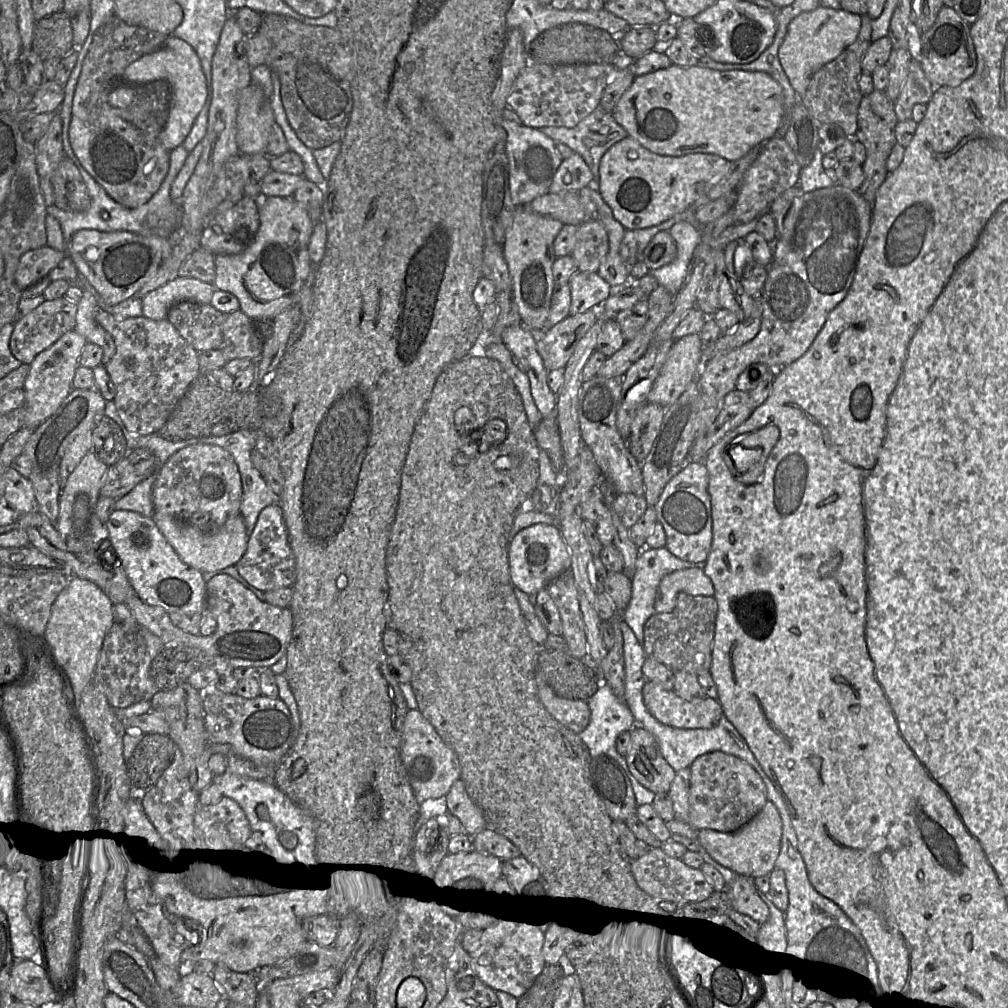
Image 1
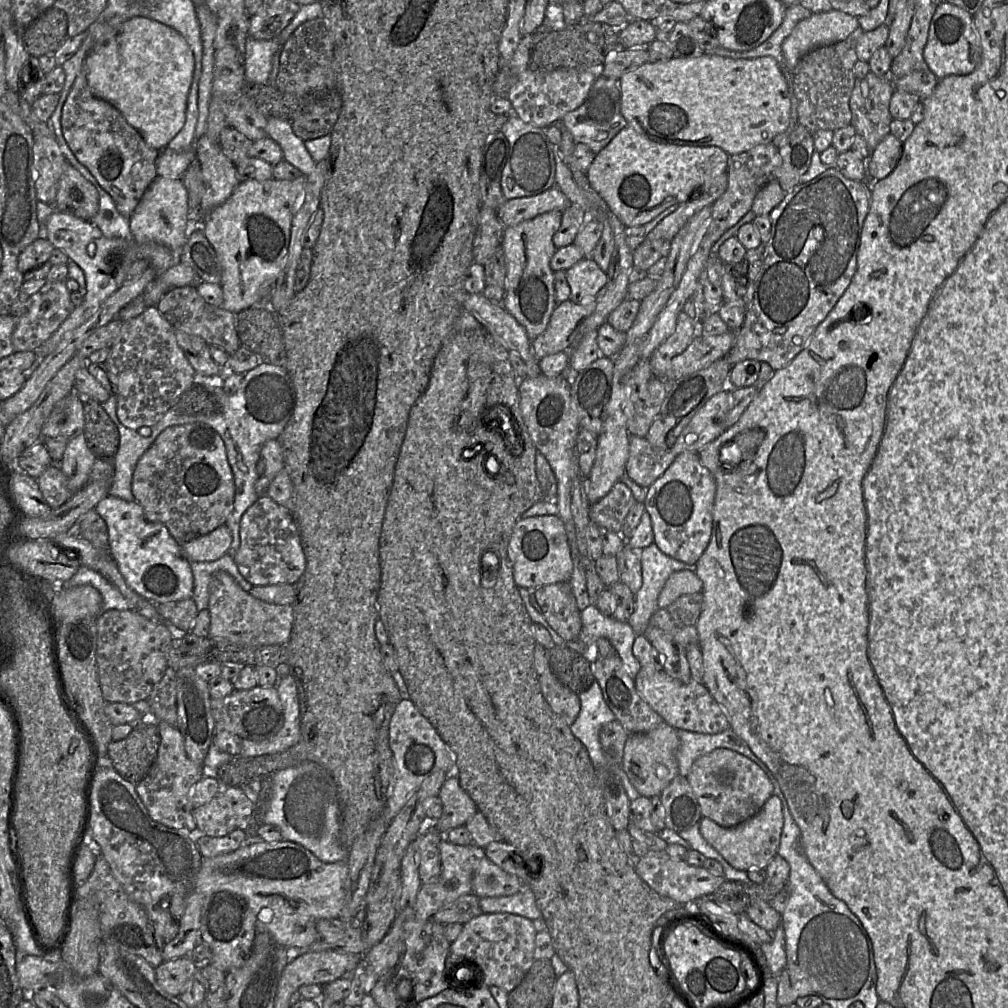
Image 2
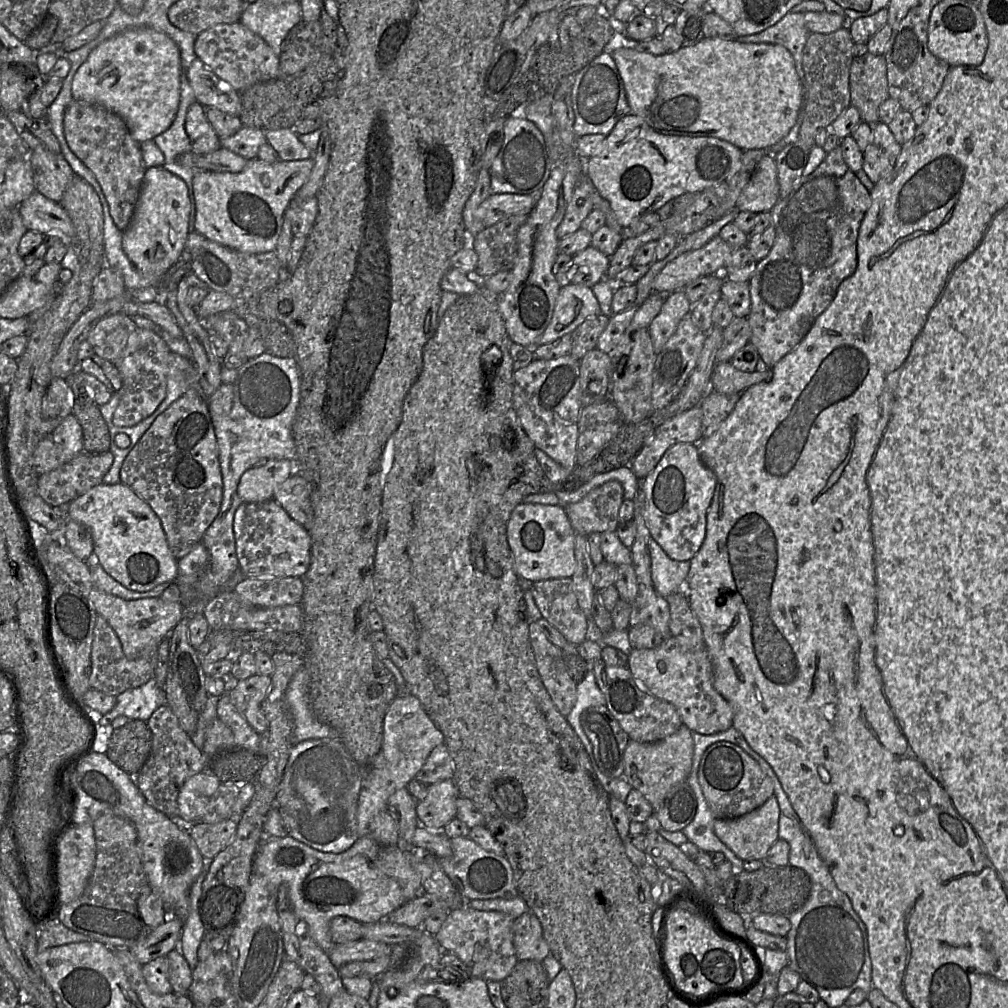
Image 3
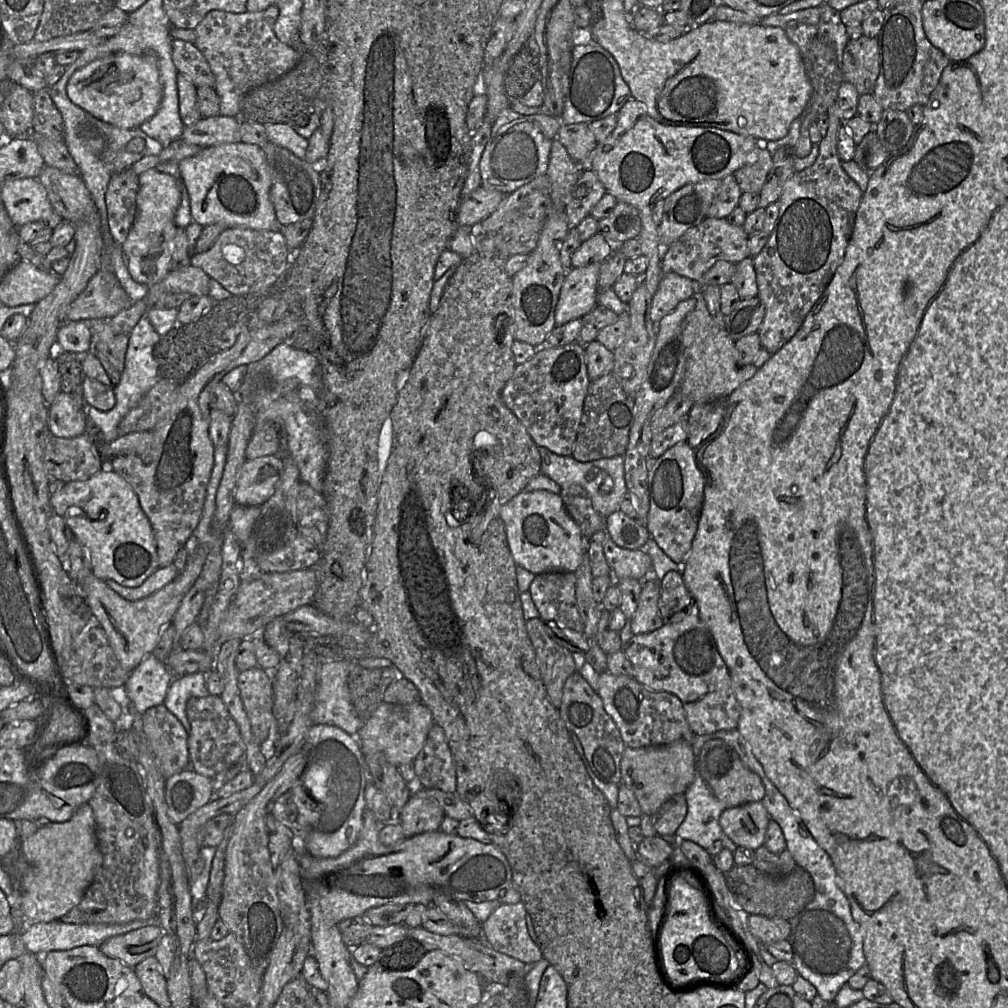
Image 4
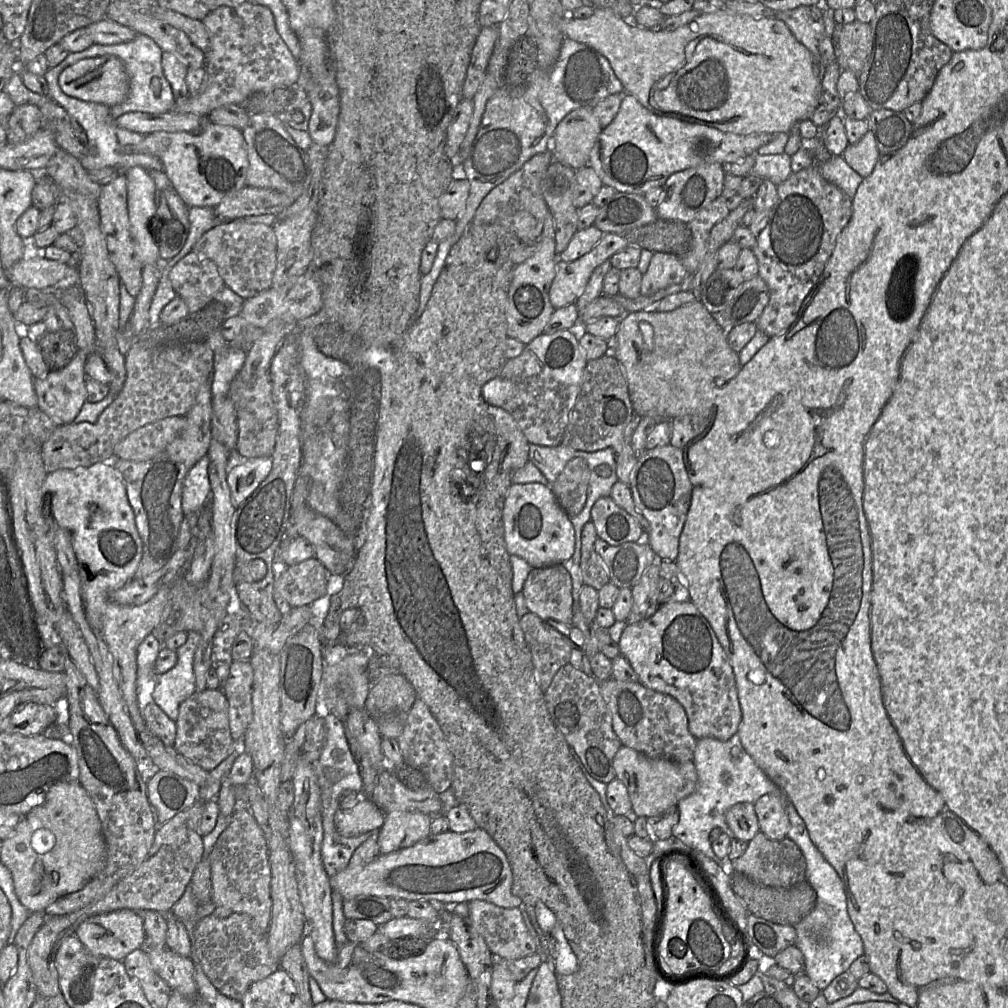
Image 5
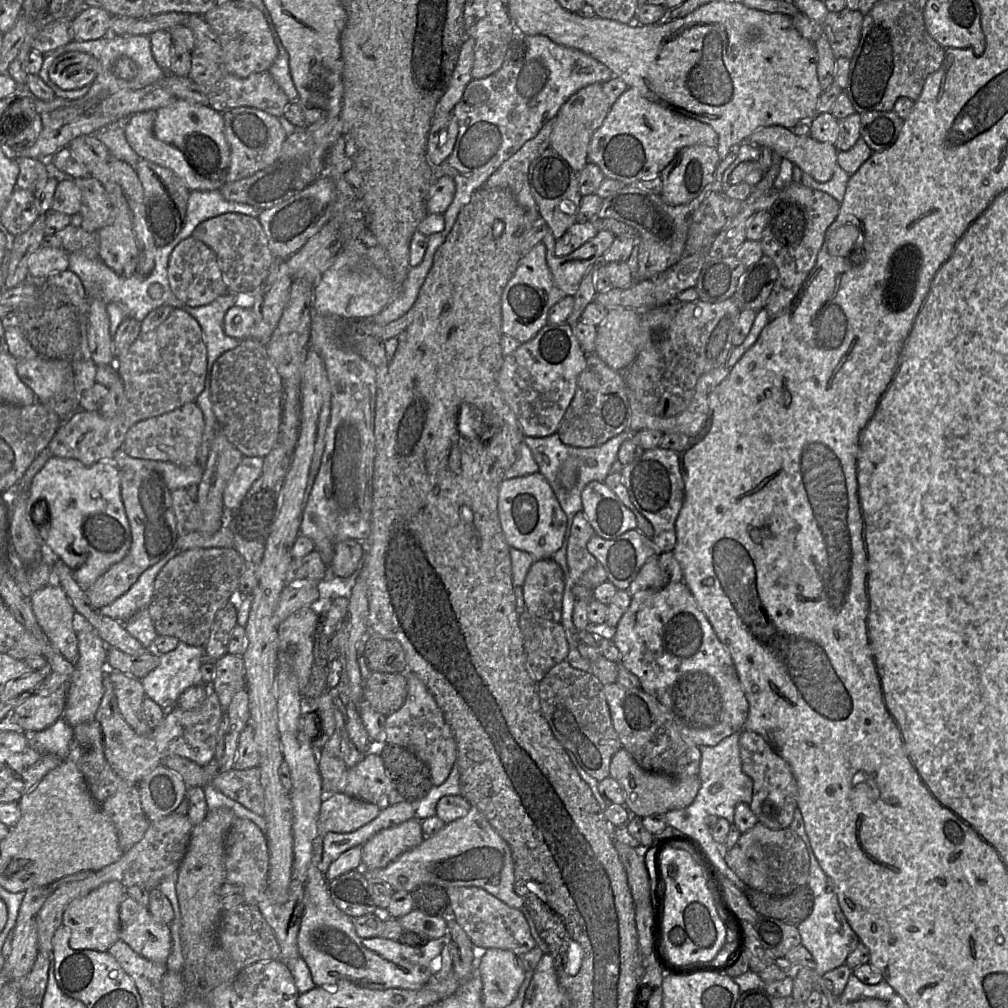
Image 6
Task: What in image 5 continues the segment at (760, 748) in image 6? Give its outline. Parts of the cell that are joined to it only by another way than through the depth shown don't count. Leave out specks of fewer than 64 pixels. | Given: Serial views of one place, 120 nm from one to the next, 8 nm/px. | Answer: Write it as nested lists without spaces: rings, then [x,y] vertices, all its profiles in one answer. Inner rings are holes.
[[[783,792],[781,796],[765,794],[753,805],[759,828],[771,840],[782,840],[787,837],[790,828],[786,804],[788,799]]]

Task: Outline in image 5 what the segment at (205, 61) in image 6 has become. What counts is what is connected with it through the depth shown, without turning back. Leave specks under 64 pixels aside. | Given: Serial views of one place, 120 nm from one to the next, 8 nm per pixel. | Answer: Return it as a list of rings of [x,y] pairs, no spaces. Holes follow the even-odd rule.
[[[159,7],[152,8],[152,14],[160,21],[183,31],[192,43],[206,53],[209,49],[209,34],[202,20],[184,16],[178,12]]]

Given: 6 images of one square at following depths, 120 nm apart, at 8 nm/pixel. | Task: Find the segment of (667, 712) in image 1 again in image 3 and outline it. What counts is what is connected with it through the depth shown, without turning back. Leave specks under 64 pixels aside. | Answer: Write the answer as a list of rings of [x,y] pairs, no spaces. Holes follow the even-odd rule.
[[[670,636],[658,647],[633,649],[628,655],[628,668],[643,689],[676,707],[683,725],[691,732],[712,735],[733,726],[733,709],[714,688],[712,663],[705,648],[685,649]]]

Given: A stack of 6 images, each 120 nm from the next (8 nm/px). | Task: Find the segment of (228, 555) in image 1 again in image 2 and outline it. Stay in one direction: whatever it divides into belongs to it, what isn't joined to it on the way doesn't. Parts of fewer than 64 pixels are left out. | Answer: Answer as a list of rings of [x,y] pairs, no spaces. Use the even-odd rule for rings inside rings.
[[[223,525],[206,535],[186,542],[181,548],[189,562],[209,562],[227,554],[231,541],[231,532]]]

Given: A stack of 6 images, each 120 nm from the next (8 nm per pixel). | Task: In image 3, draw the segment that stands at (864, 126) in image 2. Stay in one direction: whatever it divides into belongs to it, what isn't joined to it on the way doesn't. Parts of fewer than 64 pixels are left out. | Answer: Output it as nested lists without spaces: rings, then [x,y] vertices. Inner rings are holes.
[[[869,52],[853,57],[849,68],[850,104],[857,108],[861,120],[873,125],[879,121],[880,105],[889,97],[886,75],[886,61],[884,55]]]

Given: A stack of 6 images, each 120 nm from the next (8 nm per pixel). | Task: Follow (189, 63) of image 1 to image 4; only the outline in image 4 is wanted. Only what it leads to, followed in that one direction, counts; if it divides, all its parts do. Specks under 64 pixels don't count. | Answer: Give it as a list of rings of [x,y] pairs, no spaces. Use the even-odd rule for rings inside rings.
[[[120,52],[98,58],[77,69],[68,80],[66,92],[72,103],[97,119],[122,129],[133,129],[156,114],[163,87],[153,54]]]

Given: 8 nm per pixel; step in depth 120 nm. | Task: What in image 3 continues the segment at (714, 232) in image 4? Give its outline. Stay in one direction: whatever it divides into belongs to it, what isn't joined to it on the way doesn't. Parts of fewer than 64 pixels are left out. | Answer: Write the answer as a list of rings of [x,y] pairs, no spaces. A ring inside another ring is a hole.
[[[718,235],[699,249],[684,252],[668,262],[652,283],[655,292],[684,289],[693,280],[712,274],[722,274],[732,260],[734,247]]]

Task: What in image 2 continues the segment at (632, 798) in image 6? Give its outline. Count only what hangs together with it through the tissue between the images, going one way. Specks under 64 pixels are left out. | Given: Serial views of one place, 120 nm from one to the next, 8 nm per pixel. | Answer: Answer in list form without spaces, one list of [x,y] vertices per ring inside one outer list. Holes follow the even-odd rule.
[[[662,723],[645,733],[631,733],[624,746],[621,763],[623,771],[640,796],[659,796],[679,774],[676,753],[680,741],[677,729]]]

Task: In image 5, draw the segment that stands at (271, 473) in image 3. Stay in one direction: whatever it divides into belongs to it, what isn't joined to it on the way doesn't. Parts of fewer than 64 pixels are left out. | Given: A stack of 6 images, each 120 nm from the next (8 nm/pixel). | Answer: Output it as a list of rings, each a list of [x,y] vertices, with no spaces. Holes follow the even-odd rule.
[[[271,457],[241,459],[230,465],[227,470],[227,483],[231,503],[235,508],[254,492],[271,468]]]

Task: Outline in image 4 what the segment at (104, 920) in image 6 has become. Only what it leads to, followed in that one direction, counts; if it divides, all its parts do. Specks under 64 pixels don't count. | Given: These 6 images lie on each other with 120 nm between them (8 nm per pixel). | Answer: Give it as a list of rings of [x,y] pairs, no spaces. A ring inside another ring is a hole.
[[[151,924],[111,937],[98,947],[105,955],[133,969],[144,959],[154,957],[164,933],[159,924]]]

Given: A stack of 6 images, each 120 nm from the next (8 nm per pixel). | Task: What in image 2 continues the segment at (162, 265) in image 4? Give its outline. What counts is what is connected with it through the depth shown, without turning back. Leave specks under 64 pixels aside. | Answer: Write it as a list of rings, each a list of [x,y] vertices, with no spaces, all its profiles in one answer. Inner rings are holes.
[[[157,176],[130,216],[130,231],[137,242],[155,242],[171,251],[181,251],[191,229],[186,187],[181,179]]]

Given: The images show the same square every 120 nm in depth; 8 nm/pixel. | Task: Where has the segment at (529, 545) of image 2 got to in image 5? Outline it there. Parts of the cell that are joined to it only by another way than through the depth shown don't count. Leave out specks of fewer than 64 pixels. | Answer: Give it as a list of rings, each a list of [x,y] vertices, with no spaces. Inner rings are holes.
[[[513,483],[505,497],[502,519],[508,553],[521,557],[532,568],[562,564],[574,553],[575,530],[571,518],[547,485]]]

